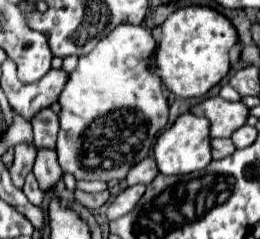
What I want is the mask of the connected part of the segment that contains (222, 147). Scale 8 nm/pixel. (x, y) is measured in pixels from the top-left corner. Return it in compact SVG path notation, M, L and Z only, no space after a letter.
M212 139L212 159L224 159L226 155L230 155L236 147L232 145L230 139Z

